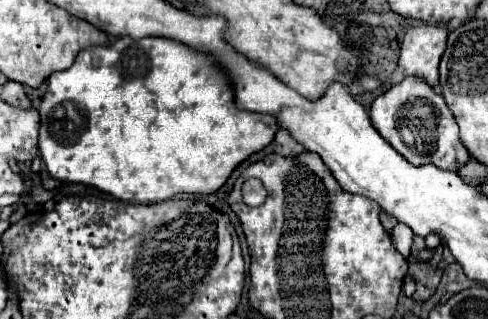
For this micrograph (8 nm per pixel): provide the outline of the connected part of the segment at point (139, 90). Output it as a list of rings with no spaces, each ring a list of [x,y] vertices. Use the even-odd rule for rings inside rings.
[[[128,36],[118,38],[116,42],[108,46],[90,46],[84,48],[74,64],[66,70],[58,70],[50,74],[48,90],[40,100],[38,114],[40,114],[40,136],[38,136],[38,150],[40,158],[48,170],[48,174],[56,180],[64,182],[76,182],[76,184],[86,184],[92,188],[98,188],[118,200],[124,202],[138,202],[138,204],[156,204],[174,198],[176,194],[210,194],[216,192],[220,186],[224,186],[226,178],[232,174],[232,170],[246,160],[250,154],[262,150],[268,146],[278,130],[278,124],[272,116],[268,114],[258,114],[258,112],[248,112],[248,110],[238,110],[234,106],[234,94],[230,82],[224,78],[224,74],[214,66],[214,62],[204,56],[196,54],[194,50],[188,50],[188,46],[180,46],[180,42],[172,42],[166,38],[144,38],[144,40],[132,40]]]

